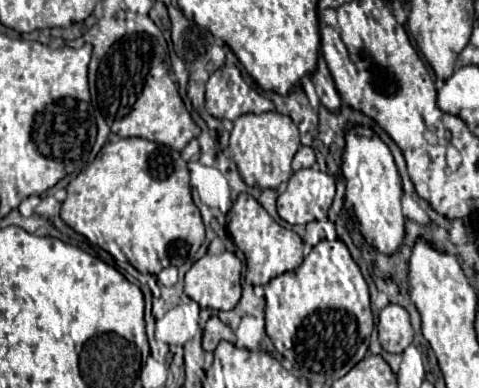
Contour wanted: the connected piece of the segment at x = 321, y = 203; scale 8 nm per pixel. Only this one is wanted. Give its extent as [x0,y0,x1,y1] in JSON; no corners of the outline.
[277,167,335,225]

